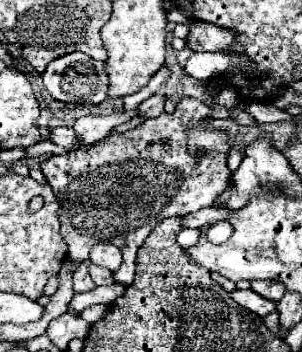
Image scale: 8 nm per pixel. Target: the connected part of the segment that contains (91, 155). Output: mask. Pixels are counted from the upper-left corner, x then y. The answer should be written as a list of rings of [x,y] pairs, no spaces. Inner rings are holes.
[[[183,97],[173,113],[163,113],[125,133],[111,133],[105,139],[65,155],[51,155],[41,163],[41,171],[59,201],[61,235],[69,245],[69,261],[75,267],[89,257],[95,243],[113,243],[123,249],[123,265],[119,267],[119,283],[131,285],[135,275],[135,255],[149,233],[167,217],[195,213],[213,205],[217,195],[229,189],[231,171],[227,167],[229,135],[209,123],[211,107],[199,99]]]

